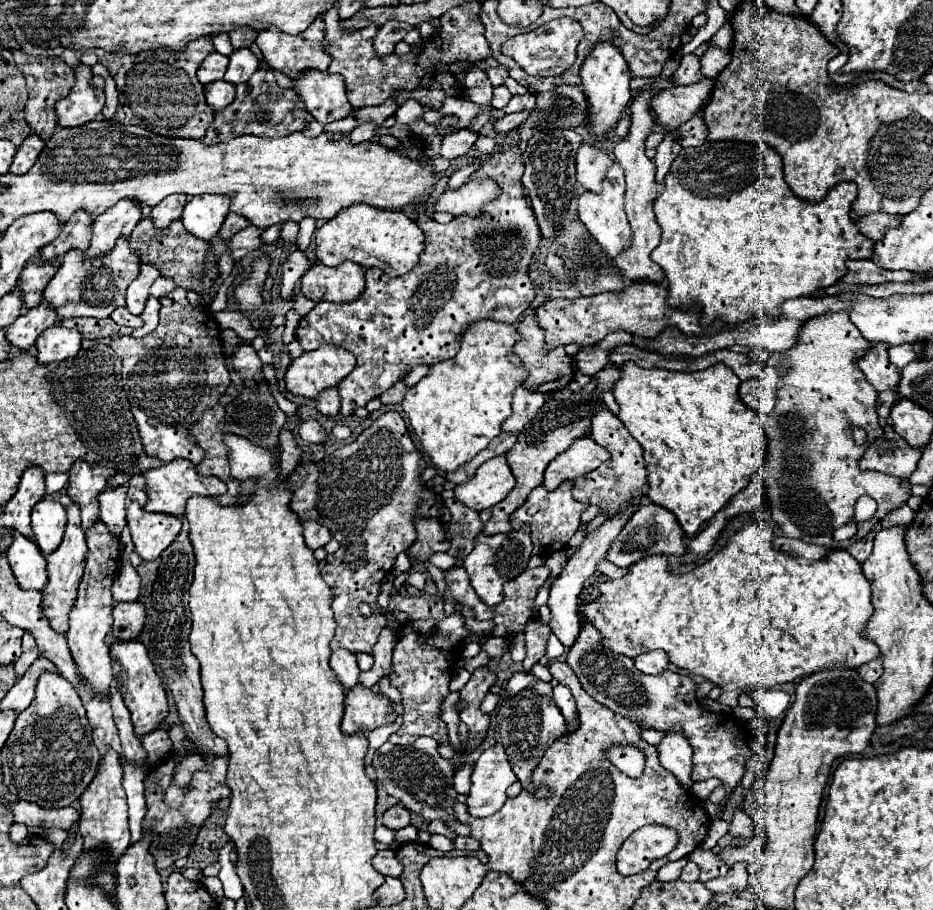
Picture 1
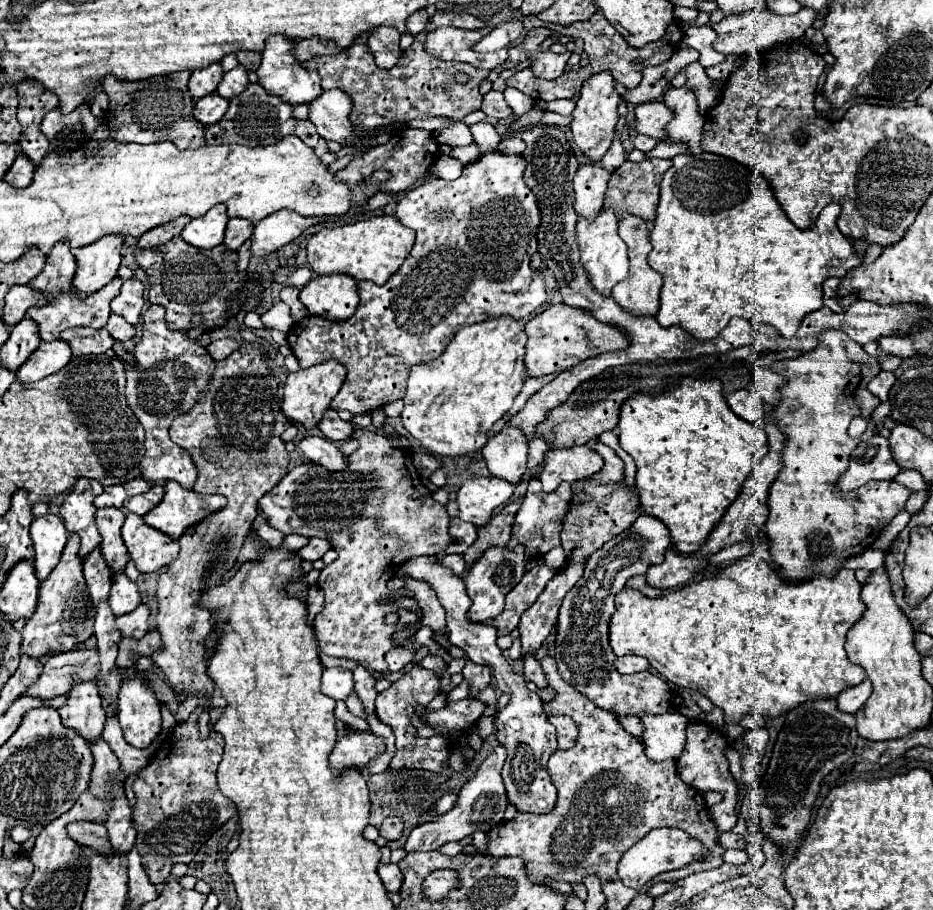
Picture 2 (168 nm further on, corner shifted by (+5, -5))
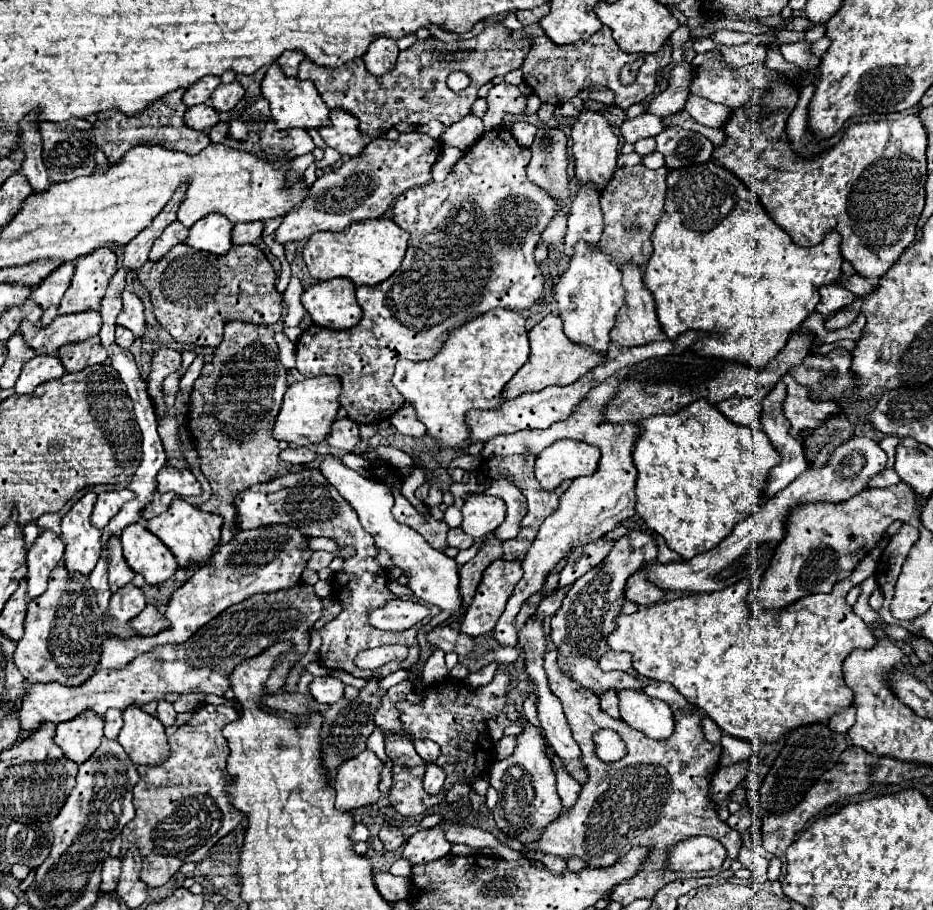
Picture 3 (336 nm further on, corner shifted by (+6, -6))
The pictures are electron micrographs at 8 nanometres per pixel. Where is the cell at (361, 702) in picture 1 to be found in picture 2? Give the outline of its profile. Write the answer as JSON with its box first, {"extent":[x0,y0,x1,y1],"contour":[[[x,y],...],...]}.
{"extent":[330,727,384,773],"contour":[[[348,727],[348,731],[344,731],[344,735],[336,741],[334,751],[330,753],[330,767],[334,773],[346,767],[366,769],[368,761],[380,751],[384,751],[384,747],[384,739],[374,735],[372,731]]]}

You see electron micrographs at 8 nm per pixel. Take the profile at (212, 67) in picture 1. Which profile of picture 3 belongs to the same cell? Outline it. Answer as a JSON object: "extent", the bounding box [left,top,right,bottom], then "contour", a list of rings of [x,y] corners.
{"extent":[183,76,219,106],"contour":[[[205,76],[203,80],[199,80],[199,82],[195,82],[191,88],[187,88],[185,90],[185,94],[183,94],[183,102],[185,102],[185,106],[197,106],[197,104],[203,104],[203,102],[207,102],[209,100],[209,96],[213,94],[213,90],[219,86],[219,78],[217,76]]]}

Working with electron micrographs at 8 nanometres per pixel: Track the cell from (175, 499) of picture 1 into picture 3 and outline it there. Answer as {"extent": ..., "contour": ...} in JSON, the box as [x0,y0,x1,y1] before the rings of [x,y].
{"extent":[147,498,223,568],"contour":[[[175,498],[169,506],[169,510],[153,520],[147,522],[147,530],[153,532],[177,558],[177,564],[185,568],[187,564],[207,564],[207,560],[213,556],[215,548],[219,546],[219,536],[221,536],[221,524],[223,518],[219,514],[203,512],[191,504],[187,504],[181,498]]]}

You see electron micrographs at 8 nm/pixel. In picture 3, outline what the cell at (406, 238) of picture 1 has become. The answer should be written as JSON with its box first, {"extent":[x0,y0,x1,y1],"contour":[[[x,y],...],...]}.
{"extent":[303,218,409,286],"contour":[[[375,218],[367,222],[355,222],[341,232],[313,234],[303,248],[303,260],[315,280],[329,280],[341,276],[349,278],[355,286],[377,286],[401,266],[407,244],[409,234],[395,226],[393,220]]]}

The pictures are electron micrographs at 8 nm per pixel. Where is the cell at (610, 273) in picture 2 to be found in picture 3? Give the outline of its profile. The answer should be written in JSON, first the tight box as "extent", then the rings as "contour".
{"extent":[555,242,625,354],"contour":[[[579,242],[575,256],[569,260],[569,268],[561,274],[555,286],[555,300],[559,304],[559,316],[563,318],[563,330],[575,344],[589,346],[599,354],[607,354],[609,332],[615,326],[619,308],[625,300],[621,286],[621,270],[611,262],[611,256],[595,246]]]}

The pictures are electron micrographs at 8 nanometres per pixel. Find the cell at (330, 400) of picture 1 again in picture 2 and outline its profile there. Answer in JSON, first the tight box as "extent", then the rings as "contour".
{"extent":[318,409,354,441],"contour":[[[326,409],[322,421],[318,423],[318,429],[324,433],[326,439],[330,441],[344,441],[352,435],[354,427],[348,421],[342,421],[334,409]]]}

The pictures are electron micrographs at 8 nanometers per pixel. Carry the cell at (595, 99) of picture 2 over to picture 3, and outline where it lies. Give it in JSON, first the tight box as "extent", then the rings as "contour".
{"extent":[571,110,619,192],"contour":[[[583,110],[579,114],[579,120],[575,122],[571,130],[571,140],[573,140],[573,158],[575,158],[575,176],[581,184],[593,182],[597,192],[603,192],[603,188],[609,184],[609,180],[615,174],[615,160],[619,156],[619,142],[617,136],[613,134],[607,118],[599,112],[593,110]]]}

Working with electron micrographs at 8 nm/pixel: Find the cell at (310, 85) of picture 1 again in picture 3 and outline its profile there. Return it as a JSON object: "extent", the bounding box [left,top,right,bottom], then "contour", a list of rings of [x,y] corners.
{"extent":[319,110,371,156],"contour":[[[333,110],[329,120],[331,120],[331,126],[321,128],[319,134],[327,142],[327,146],[335,148],[339,154],[359,156],[363,148],[371,142],[367,134],[359,132],[359,120],[355,120],[355,116],[343,110]]]}

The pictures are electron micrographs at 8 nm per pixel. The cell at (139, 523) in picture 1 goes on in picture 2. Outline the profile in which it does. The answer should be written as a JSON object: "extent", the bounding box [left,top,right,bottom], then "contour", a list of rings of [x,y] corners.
{"extent":[122,513,178,573],"contour":[[[128,513],[122,525],[122,539],[130,559],[142,573],[158,571],[178,555],[178,541],[154,527],[148,527],[140,515]]]}

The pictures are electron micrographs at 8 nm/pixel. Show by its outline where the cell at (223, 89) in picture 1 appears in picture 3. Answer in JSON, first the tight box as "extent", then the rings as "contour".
{"extent":[185,104,219,130],"contour":[[[199,104],[185,112],[185,126],[193,130],[209,130],[217,122],[219,122],[219,114],[209,104]]]}

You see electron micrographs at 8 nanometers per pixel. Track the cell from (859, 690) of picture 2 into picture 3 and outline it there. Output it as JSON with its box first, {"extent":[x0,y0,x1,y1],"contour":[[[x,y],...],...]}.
{"extent":[829,706,855,734],"contour":[[[851,706],[851,708],[835,714],[829,722],[829,728],[833,728],[839,734],[847,734],[847,730],[853,726],[853,722],[855,722],[855,708]]]}

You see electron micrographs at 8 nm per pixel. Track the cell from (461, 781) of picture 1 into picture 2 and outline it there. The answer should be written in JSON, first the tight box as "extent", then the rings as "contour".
{"extent":[434,793,458,815],"contour":[[[446,793],[436,805],[434,805],[434,809],[436,809],[436,813],[438,815],[442,815],[442,813],[446,813],[446,811],[450,811],[452,807],[454,807],[454,803],[456,803],[456,799],[458,799],[458,795],[456,793]]]}

